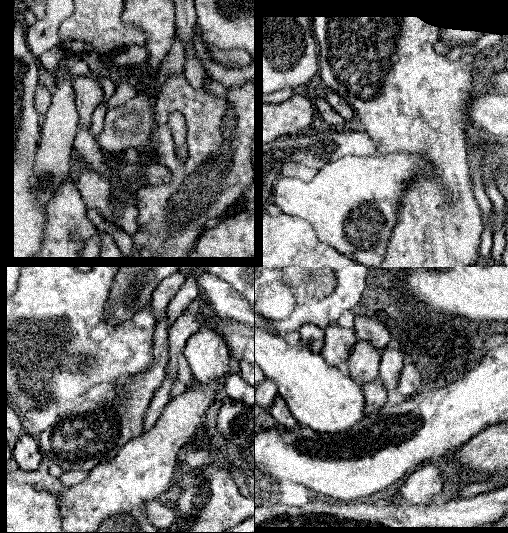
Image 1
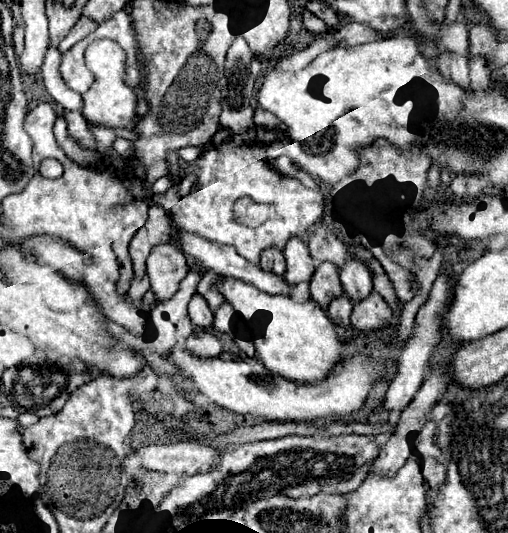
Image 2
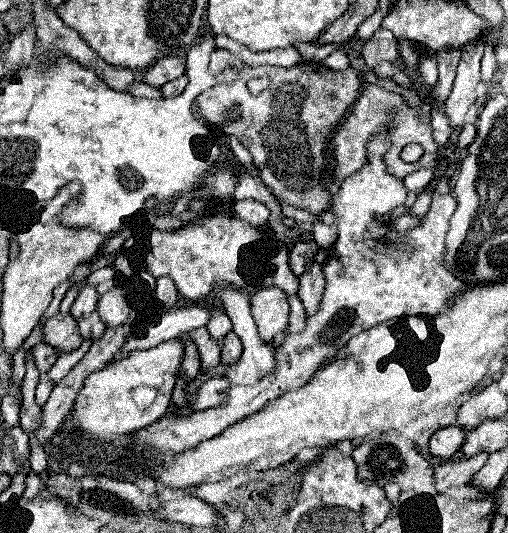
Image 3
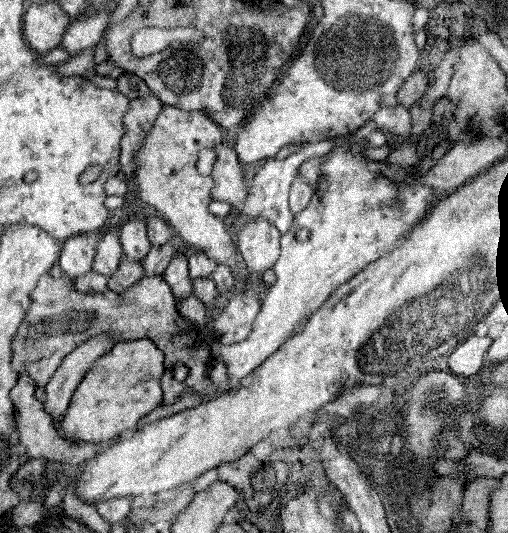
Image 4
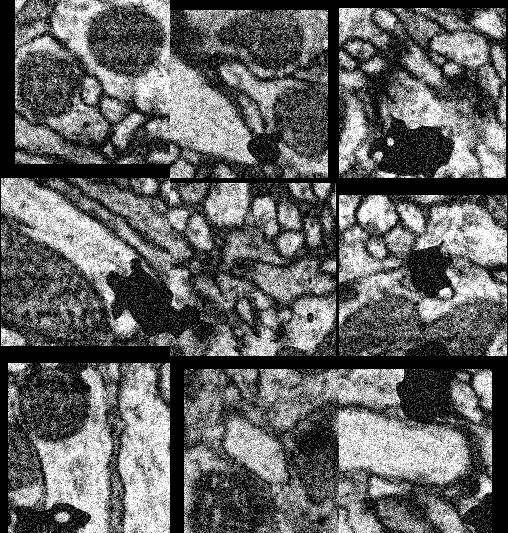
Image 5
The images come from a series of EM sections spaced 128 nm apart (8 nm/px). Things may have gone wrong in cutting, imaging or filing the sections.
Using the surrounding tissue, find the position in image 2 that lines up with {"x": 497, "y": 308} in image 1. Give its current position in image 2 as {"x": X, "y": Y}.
{"x": 457, "y": 234}

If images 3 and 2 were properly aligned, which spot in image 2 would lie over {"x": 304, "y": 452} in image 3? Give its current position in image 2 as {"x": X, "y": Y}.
{"x": 120, "y": 394}

